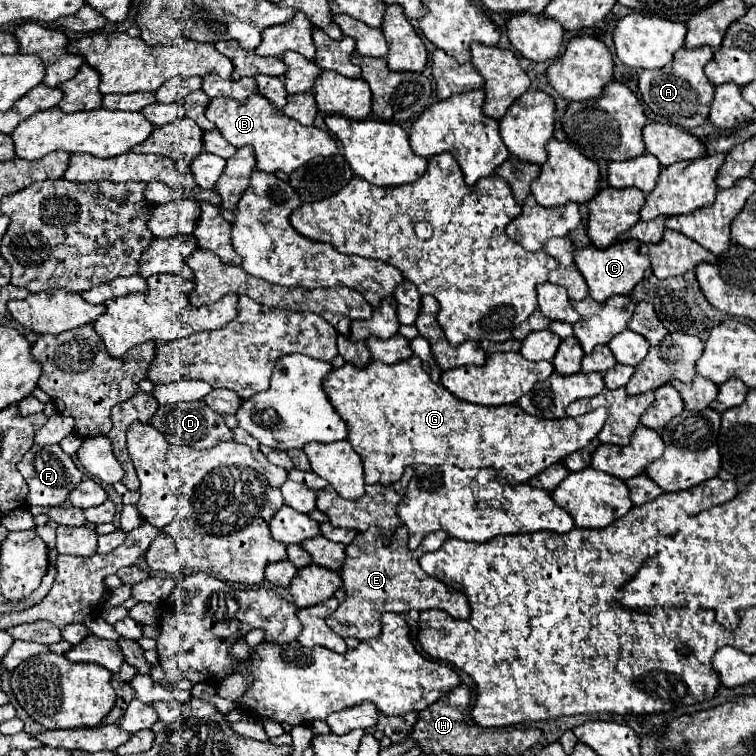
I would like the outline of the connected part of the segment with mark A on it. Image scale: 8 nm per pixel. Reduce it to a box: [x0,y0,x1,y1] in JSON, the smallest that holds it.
[638,46,714,130]

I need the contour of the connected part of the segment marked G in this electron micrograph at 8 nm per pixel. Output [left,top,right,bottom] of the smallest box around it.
[322,356,606,484]

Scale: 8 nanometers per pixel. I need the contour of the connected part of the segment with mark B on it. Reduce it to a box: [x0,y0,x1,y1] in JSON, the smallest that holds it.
[206,94,336,172]

